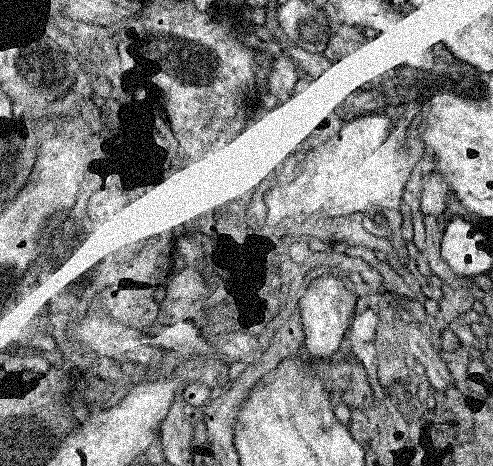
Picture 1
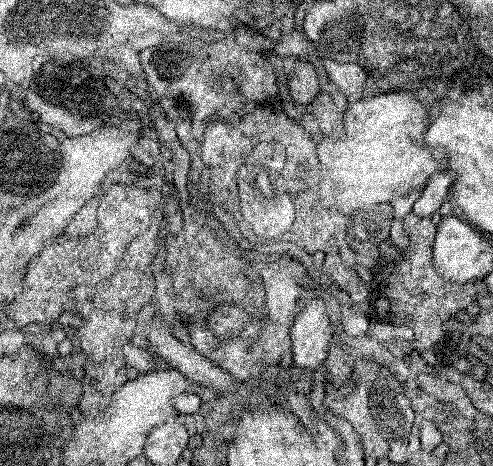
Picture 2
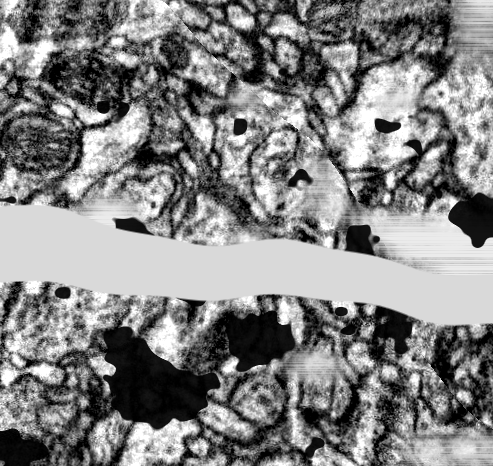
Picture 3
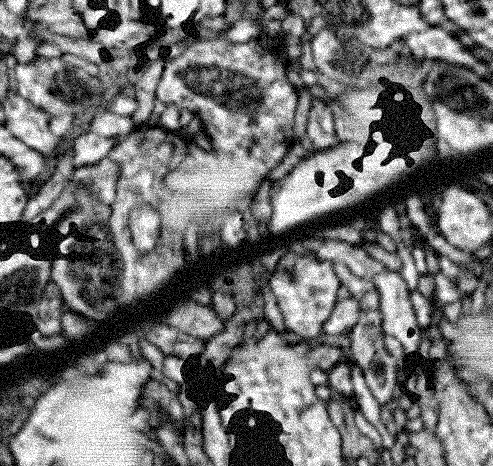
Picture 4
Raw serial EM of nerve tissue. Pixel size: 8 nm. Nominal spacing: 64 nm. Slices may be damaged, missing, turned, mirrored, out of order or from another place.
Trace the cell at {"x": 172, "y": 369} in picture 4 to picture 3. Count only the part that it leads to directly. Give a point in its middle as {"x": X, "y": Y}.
{"x": 200, "y": 447}

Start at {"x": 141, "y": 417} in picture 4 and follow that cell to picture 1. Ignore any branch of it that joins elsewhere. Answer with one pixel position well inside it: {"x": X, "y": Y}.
{"x": 153, "y": 453}

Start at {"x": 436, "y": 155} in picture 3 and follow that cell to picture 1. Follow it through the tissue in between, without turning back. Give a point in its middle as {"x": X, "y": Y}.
{"x": 433, "y": 201}

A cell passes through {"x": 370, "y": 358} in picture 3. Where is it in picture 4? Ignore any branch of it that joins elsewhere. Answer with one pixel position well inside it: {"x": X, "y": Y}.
{"x": 346, "y": 315}

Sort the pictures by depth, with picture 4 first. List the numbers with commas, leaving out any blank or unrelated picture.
4, 1, 2, 3

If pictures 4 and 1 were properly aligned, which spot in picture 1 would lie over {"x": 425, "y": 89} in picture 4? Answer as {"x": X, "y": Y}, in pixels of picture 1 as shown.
{"x": 400, "y": 90}

